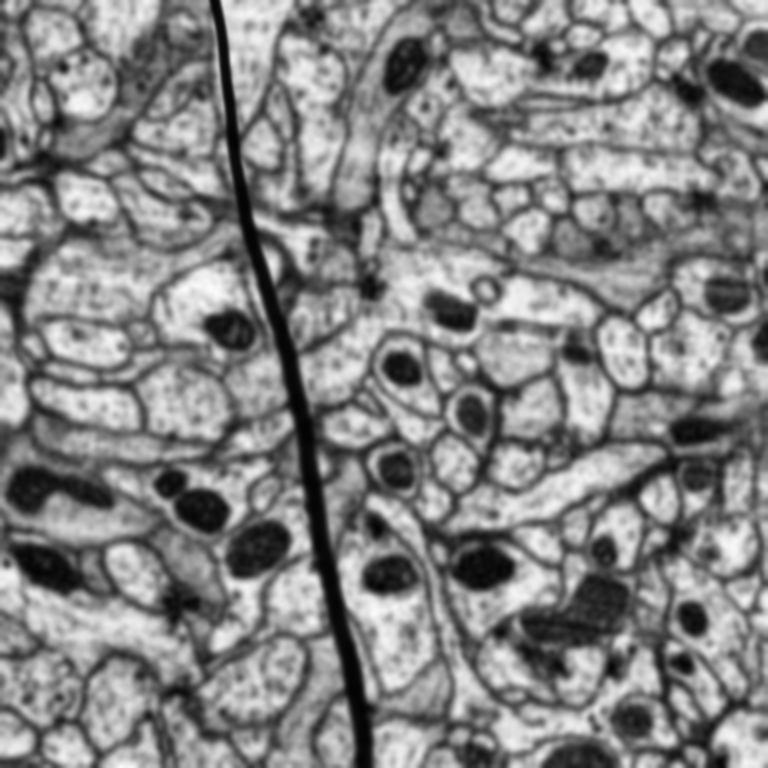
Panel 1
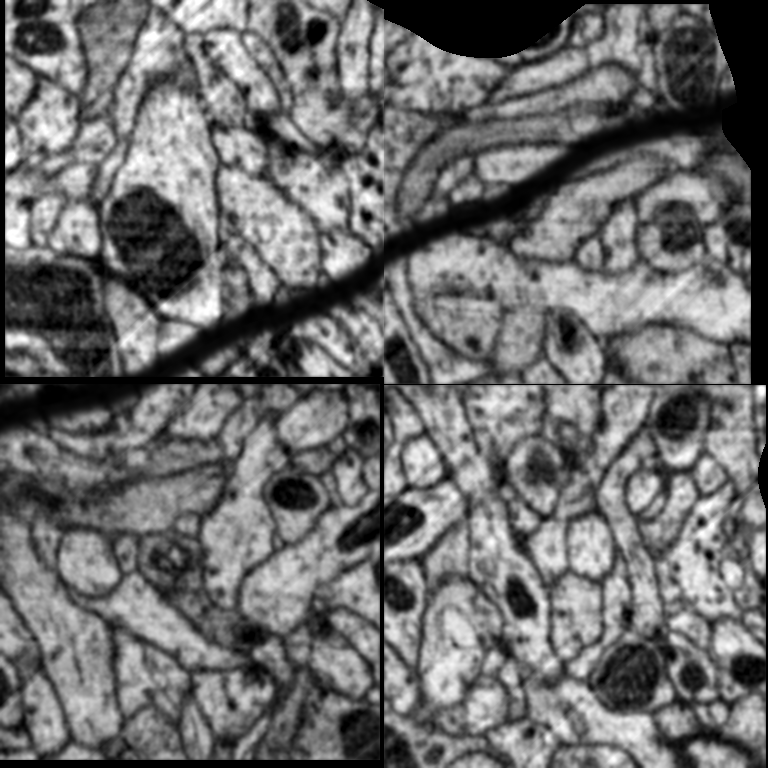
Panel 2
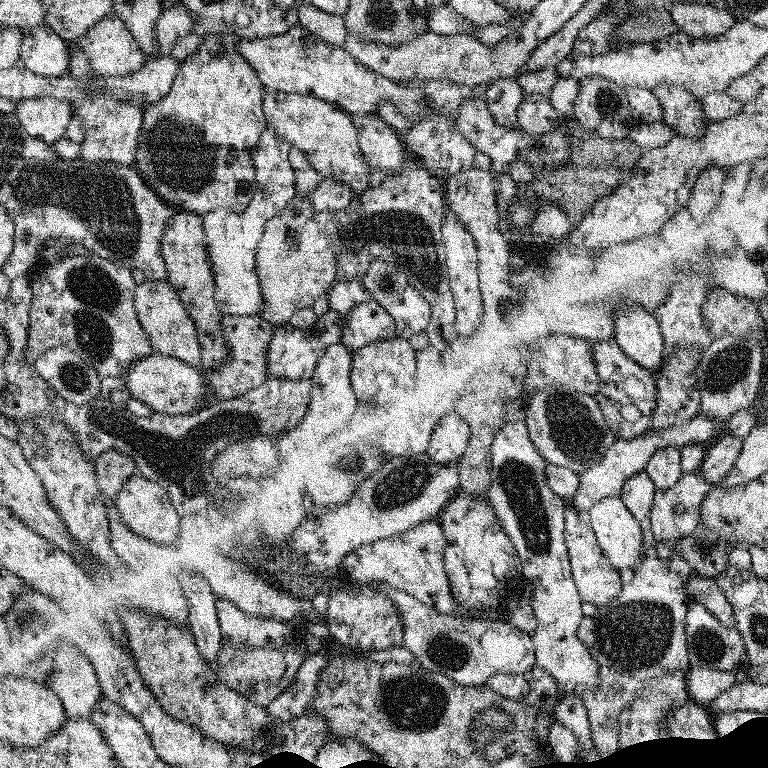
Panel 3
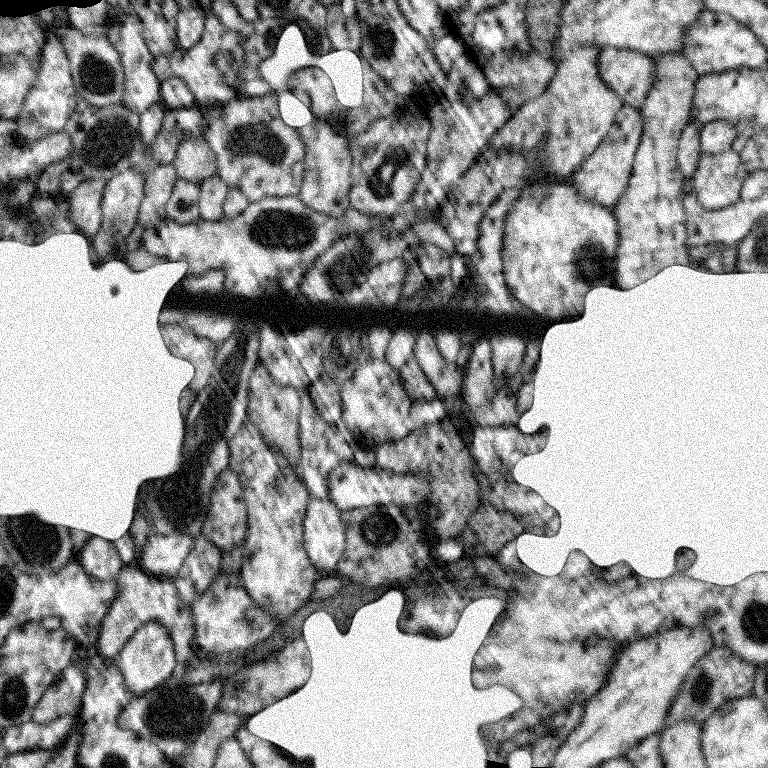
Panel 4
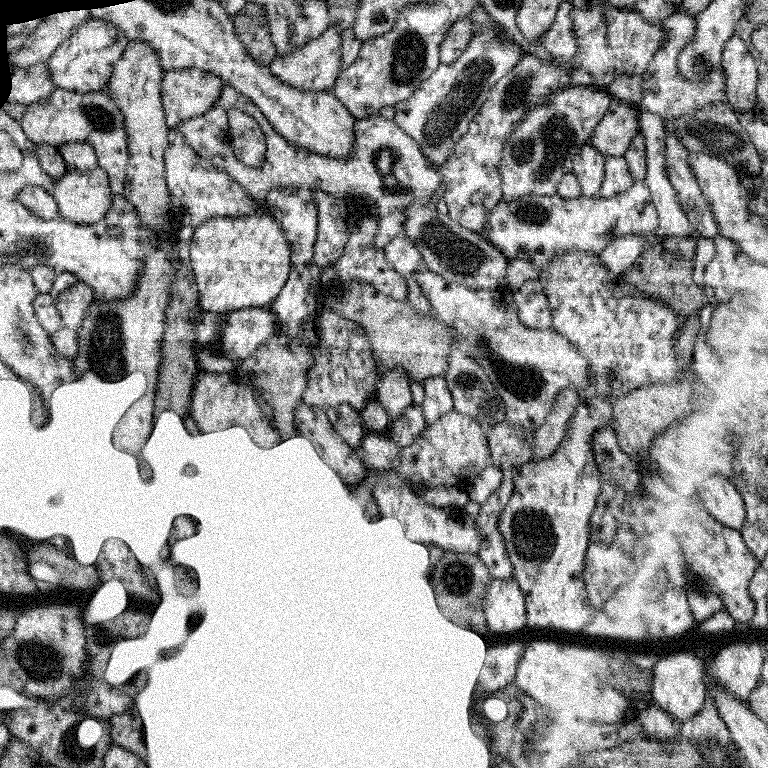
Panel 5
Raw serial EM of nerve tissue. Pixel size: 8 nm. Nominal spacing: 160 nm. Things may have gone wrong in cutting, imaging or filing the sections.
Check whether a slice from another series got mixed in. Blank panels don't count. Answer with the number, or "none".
none

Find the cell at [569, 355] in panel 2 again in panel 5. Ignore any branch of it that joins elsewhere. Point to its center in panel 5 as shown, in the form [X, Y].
[719, 498]

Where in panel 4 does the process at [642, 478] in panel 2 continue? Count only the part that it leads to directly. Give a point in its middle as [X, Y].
[100, 556]

